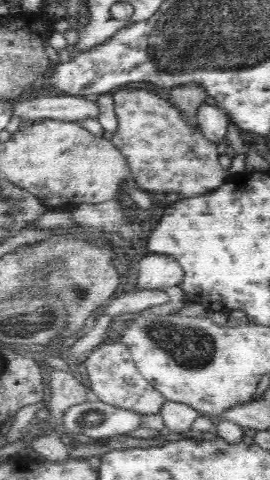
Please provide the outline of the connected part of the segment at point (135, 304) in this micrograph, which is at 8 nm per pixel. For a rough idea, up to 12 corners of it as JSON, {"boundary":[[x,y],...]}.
{"boundary":[[162,290],[131,291],[107,304],[98,316],[130,316],[165,307]]}

